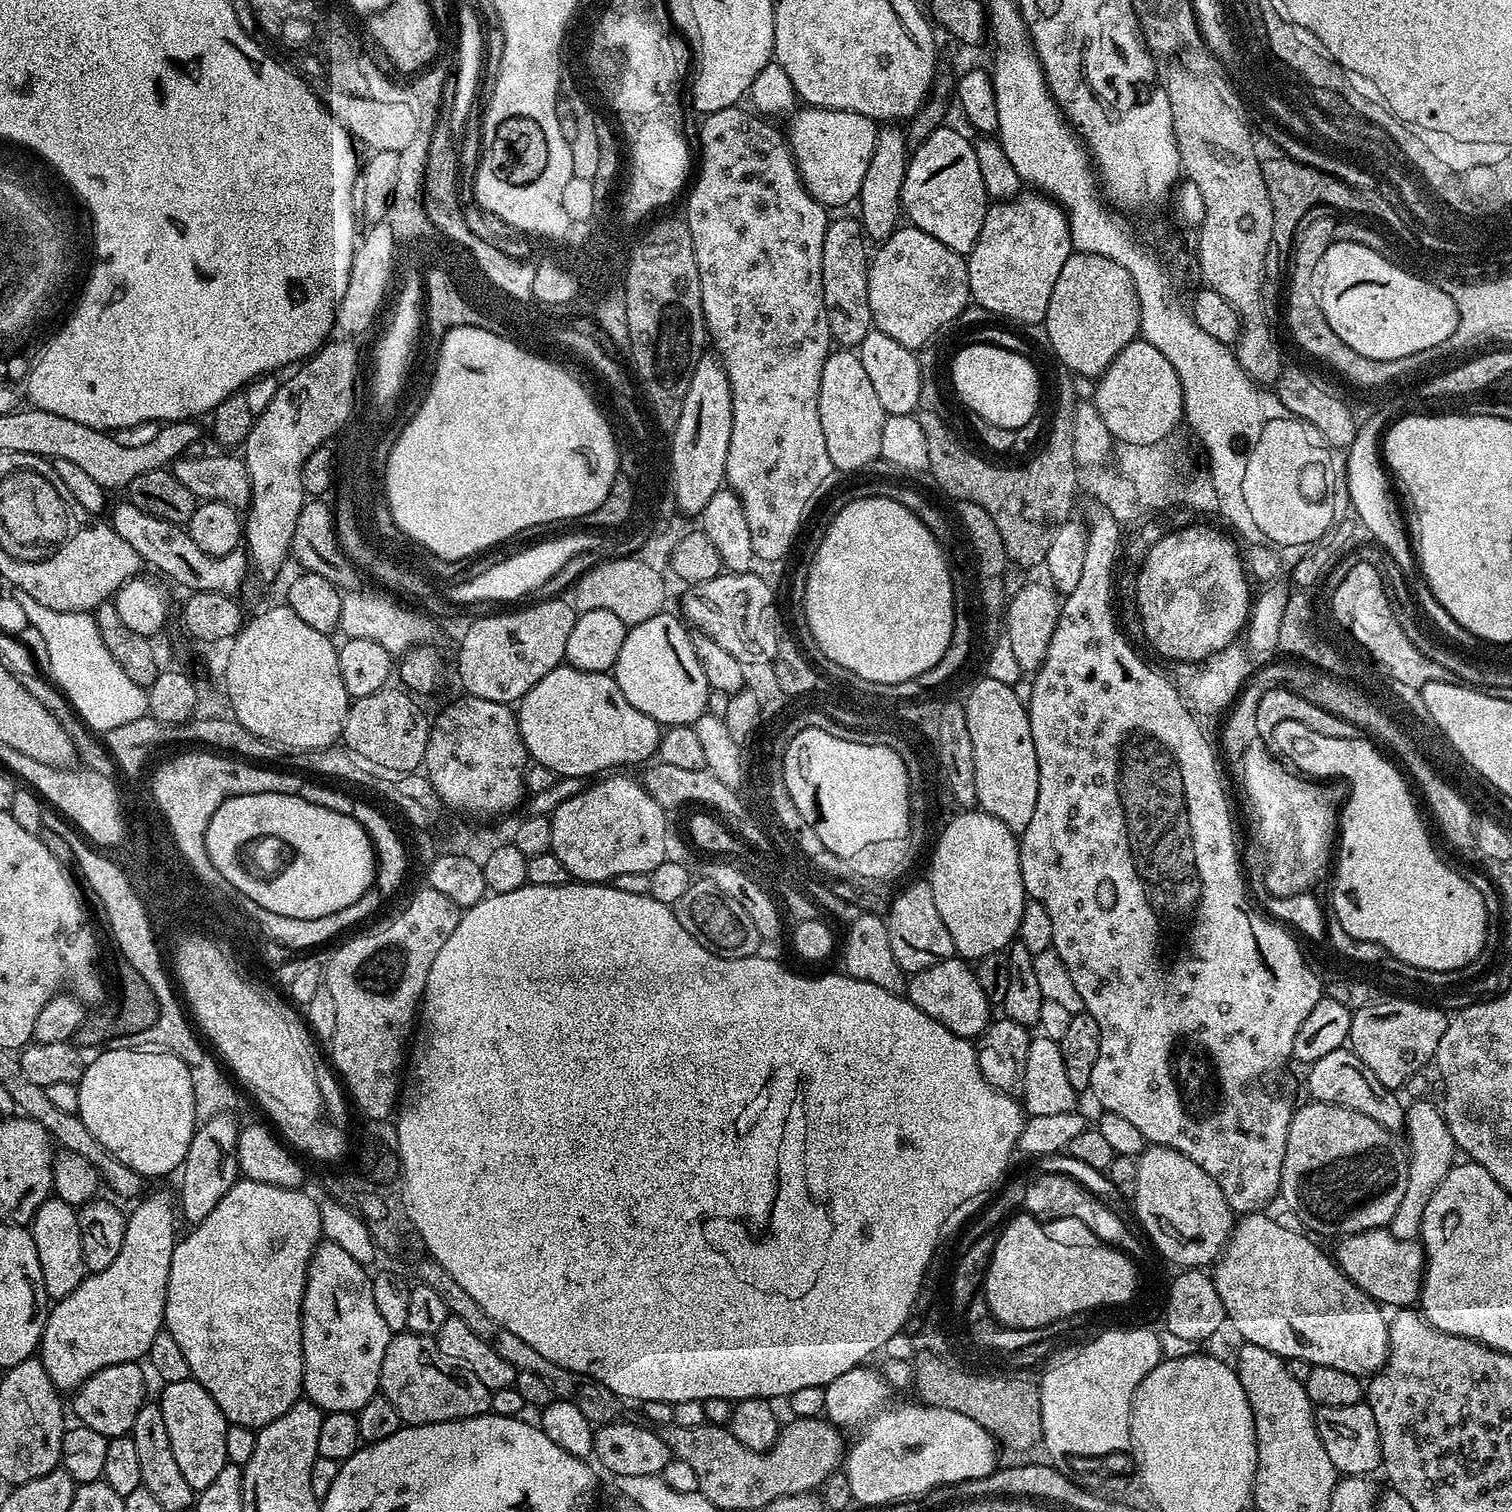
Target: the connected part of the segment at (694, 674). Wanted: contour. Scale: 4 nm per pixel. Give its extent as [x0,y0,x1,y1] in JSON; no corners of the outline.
[614,611,710,726]

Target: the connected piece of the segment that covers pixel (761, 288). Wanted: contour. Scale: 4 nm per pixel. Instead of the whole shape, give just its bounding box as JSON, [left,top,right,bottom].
[686,106,834,561]

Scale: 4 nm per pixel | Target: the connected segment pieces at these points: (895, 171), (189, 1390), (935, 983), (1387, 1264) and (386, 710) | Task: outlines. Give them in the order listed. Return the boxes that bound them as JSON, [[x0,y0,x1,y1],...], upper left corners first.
[[858,126,910,242],[158,1379,229,1490],[906,958,990,1037],[1334,1228,1424,1310],[340,686,430,772]]

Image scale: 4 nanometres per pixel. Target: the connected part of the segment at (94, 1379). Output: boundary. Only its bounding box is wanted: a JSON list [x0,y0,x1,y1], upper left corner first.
[70,1363,146,1437]

